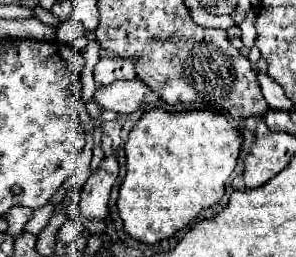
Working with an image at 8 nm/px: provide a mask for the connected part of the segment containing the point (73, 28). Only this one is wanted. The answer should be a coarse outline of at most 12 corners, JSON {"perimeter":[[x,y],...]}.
{"perimeter":[[75,17],[57,29],[59,41],[73,43],[85,35],[85,27]]}

